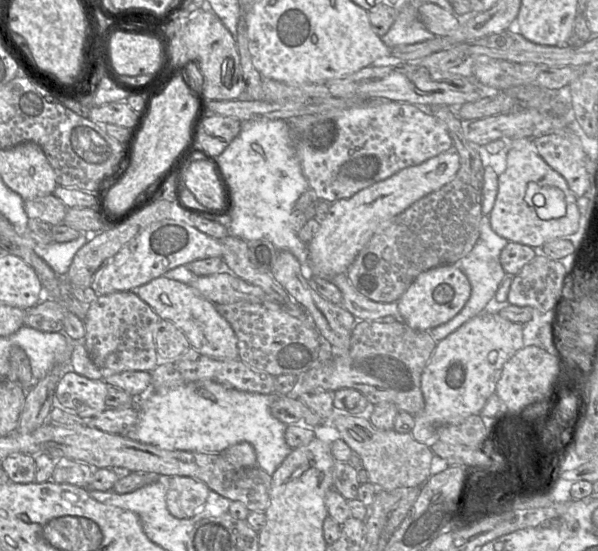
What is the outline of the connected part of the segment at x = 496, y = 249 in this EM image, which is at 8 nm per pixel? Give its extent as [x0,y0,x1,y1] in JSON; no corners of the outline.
[428,214,508,342]

